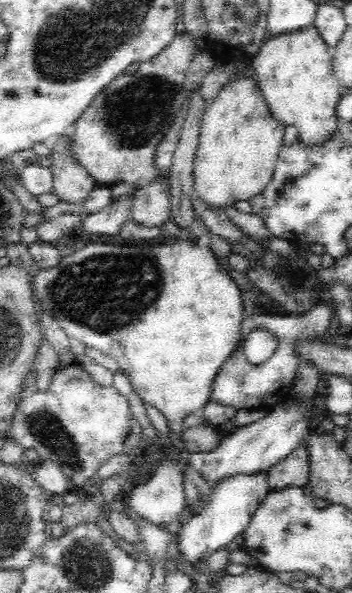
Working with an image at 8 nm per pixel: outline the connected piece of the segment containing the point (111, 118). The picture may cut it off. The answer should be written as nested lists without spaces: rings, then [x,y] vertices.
[[[188,31],[178,33],[174,37],[174,41],[160,55],[156,55],[156,59],[150,59],[148,63],[142,63],[138,73],[120,75],[114,83],[110,83],[94,99],[92,107],[88,107],[88,111],[66,131],[66,135],[70,135],[70,149],[74,151],[76,159],[84,165],[84,169],[92,175],[94,185],[98,185],[98,187],[116,187],[120,183],[128,183],[136,189],[142,189],[160,175],[168,177],[168,171],[158,171],[152,165],[154,151],[162,143],[162,139],[168,133],[170,125],[174,123],[176,113],[186,103],[186,97],[184,97],[186,73],[190,69],[190,63],[196,57],[196,53],[198,53],[198,45],[196,45],[196,39],[192,37],[192,33],[188,33]]]

